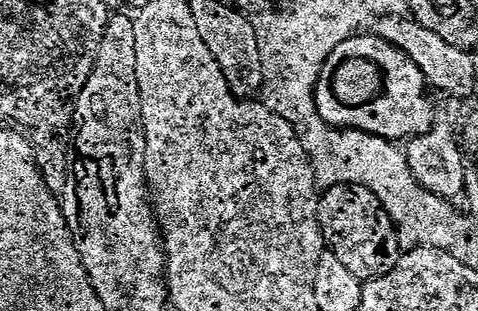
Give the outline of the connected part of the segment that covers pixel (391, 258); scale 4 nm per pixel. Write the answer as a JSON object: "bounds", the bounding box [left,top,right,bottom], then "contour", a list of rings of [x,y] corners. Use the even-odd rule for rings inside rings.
{"bounds":[317,183,403,283],"contour":[[[342,183],[328,186],[317,202],[317,218],[328,252],[334,253],[343,262],[343,267],[363,283],[387,275],[397,266],[403,252],[397,228],[383,203],[379,203],[365,185]]]}

